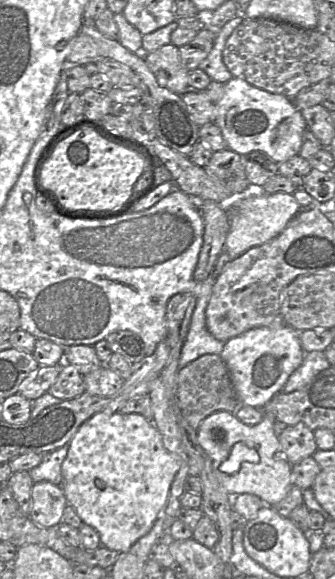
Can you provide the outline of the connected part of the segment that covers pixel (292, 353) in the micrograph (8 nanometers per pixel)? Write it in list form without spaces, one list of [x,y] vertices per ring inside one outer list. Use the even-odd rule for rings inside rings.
[[[288,325],[258,327],[229,339],[219,355],[225,362],[241,405],[263,409],[280,393],[289,376],[302,364],[305,352],[299,332]]]

